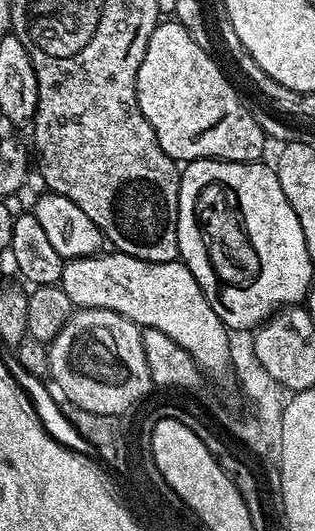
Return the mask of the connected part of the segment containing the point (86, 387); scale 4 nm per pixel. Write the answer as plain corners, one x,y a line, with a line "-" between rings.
77,309
69,317
62,330
55,335
48,345
49,376
63,392
83,411
95,411
99,415
124,415
136,401
141,401
154,388
153,376
147,363
147,355
143,351
141,326
106,309

